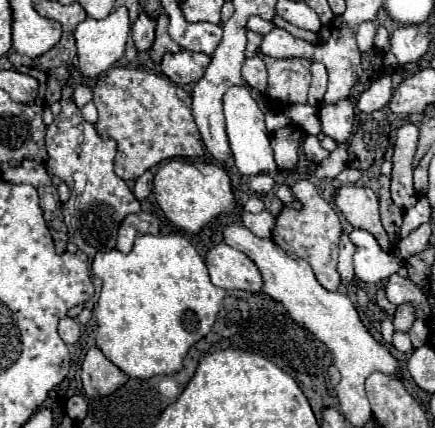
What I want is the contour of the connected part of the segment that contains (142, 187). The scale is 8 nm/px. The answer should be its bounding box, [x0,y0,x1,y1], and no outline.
[133,172,153,200]

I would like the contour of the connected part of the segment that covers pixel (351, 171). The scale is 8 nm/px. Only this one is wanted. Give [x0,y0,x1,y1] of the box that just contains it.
[337,166,361,184]

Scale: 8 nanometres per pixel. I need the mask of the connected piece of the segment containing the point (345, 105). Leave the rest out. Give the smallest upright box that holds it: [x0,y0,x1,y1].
[321,100,355,144]

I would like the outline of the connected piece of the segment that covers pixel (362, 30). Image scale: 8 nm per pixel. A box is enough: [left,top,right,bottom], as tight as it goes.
[357,22,377,52]

